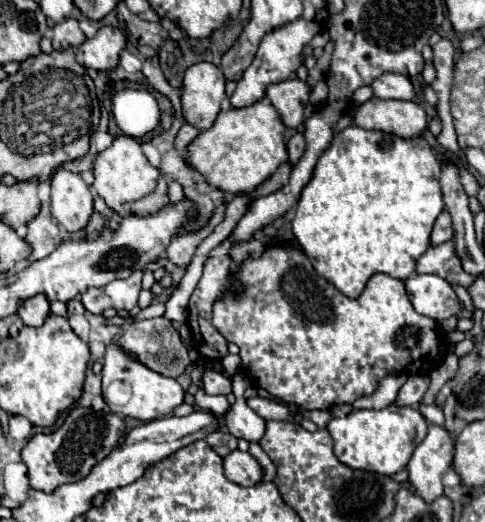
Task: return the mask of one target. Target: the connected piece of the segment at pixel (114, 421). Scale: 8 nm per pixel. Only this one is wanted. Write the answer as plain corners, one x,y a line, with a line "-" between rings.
75,406
69,410
65,422
51,434
35,434
21,450
21,458
27,464
29,484
35,490
53,492
61,484
77,482
85,478
91,468
101,462
125,436
125,420
113,412
95,412
93,408

